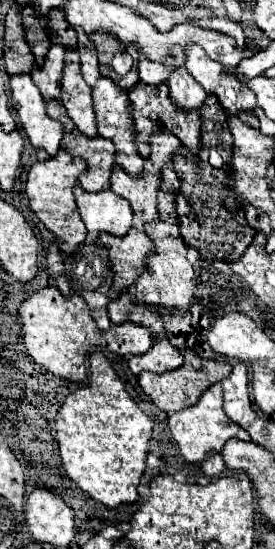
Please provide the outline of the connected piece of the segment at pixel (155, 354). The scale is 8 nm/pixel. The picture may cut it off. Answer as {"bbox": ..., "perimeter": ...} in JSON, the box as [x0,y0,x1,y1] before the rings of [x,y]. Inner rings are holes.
{"bbox":[129,341,183,375],"perimeter":[[[157,341],[157,343],[153,343],[153,347],[147,353],[131,357],[129,359],[129,369],[135,375],[139,375],[143,371],[165,373],[165,371],[177,369],[181,363],[183,363],[183,355],[179,353],[179,349],[175,349],[167,341]]]}

